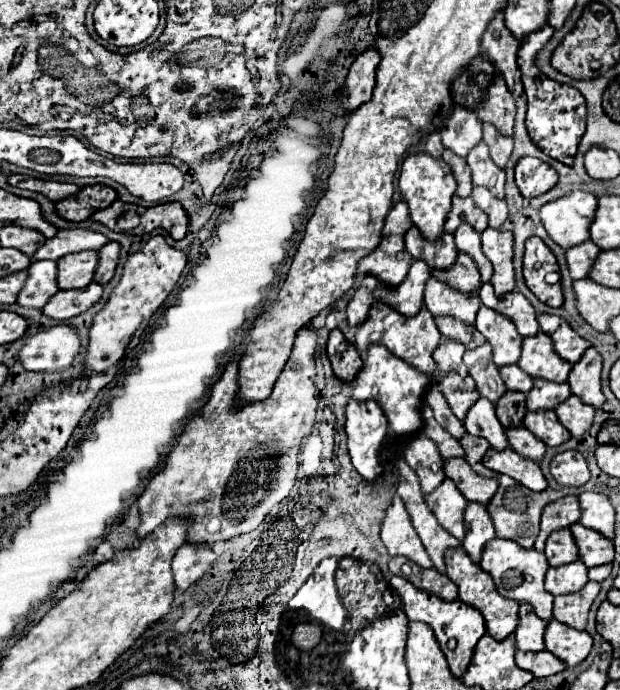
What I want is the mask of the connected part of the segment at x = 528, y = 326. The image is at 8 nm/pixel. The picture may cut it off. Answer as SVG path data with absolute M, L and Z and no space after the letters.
M482 283L478 295L480 295L480 301L486 307L506 315L516 325L520 335L526 337L526 335L536 335L540 331L538 321L536 321L536 311L534 311L534 307L528 303L528 299L524 295L520 295L516 291L510 291L508 295L496 297L494 287L490 283Z

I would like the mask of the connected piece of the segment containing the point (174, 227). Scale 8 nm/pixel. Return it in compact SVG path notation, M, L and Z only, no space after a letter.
M178 201L158 203L154 207L136 207L140 217L138 227L134 227L134 235L150 233L152 229L166 229L174 239L182 239L188 231L188 215Z

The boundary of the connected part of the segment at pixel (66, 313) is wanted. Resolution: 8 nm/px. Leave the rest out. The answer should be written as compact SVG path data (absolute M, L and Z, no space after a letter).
M90 283L84 289L68 289L68 291L58 291L42 309L44 315L66 321L70 317L76 317L90 309L94 303L98 303L102 297L102 285Z

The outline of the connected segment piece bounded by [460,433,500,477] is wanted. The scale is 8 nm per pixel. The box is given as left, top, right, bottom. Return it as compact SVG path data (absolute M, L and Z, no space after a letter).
M466 433L466 435L460 439L460 443L462 443L464 451L466 451L466 461L470 463L470 467L472 467L478 475L484 475L484 477L500 477L498 473L486 469L486 467L482 465L482 457L484 457L484 453L490 449L490 443L488 443L486 439L474 437L474 435L468 435L468 433Z

